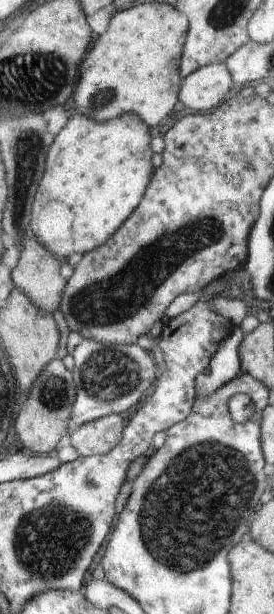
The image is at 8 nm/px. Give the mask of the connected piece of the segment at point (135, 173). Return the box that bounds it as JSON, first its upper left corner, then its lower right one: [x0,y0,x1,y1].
[30,114,155,259]

